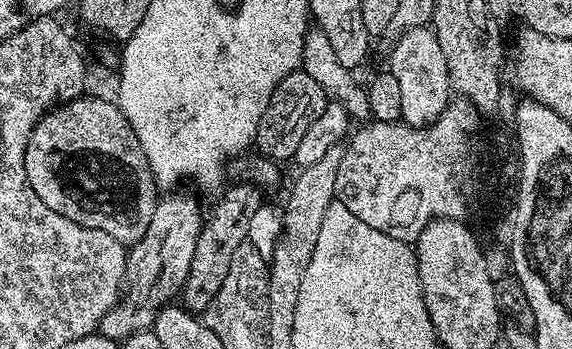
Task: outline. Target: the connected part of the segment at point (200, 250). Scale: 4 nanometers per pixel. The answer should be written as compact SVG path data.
M228 183L218 193L219 201L216 202L211 216L209 212L203 221L203 229L193 246L193 262L189 266L189 278L181 293L182 307L192 314L206 312L209 302L213 302L217 290L221 290L221 282L225 282L225 274L229 274L229 262L233 262L233 250L237 250L237 246L245 243L253 214L257 214L257 210L264 207L265 200L259 193L262 191L254 183L246 183L231 185Z

